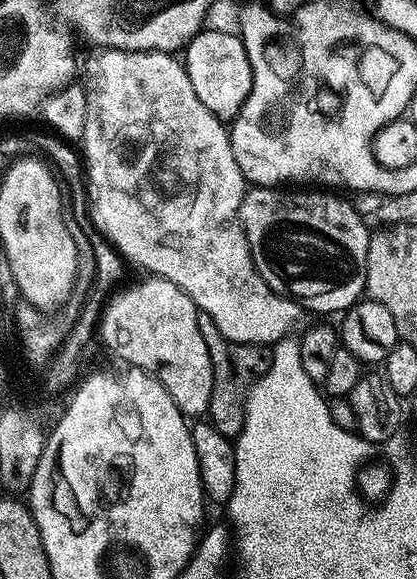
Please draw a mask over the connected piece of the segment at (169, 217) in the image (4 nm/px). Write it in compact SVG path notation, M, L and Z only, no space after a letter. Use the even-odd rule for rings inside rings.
M98 49L85 62L85 79L83 85L87 96L87 128L83 132L81 142L83 150L83 170L87 175L87 198L93 201L92 225L112 242L122 259L130 263L138 262L150 275L171 280L189 297L198 310L207 312L211 320L215 320L215 328L227 336L232 342L250 342L253 346L276 344L283 338L290 337L293 329L301 322L303 310L294 299L276 294L263 280L263 276L255 268L253 257L249 254L249 245L245 239L239 221L241 201L247 189L243 172L239 172L239 164L235 164L235 152L231 152L231 140L226 123L220 122L207 107L195 96L195 88L191 88L191 80L187 76L184 65L176 62L173 54L161 54L158 50L111 50Z

